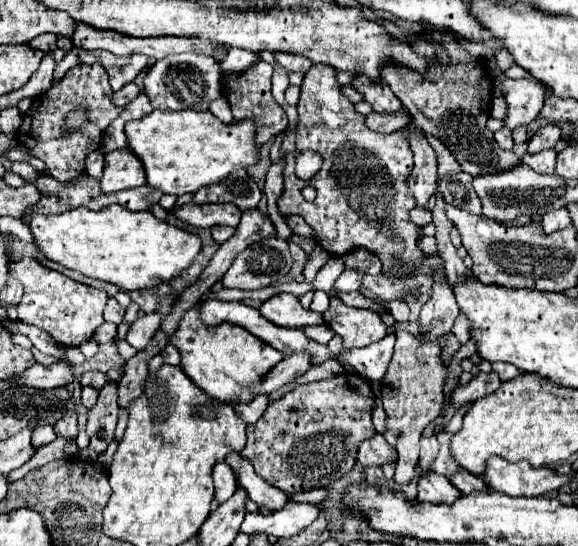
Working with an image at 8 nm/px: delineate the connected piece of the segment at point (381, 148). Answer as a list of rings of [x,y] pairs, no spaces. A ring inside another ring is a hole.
[[[312,66],[302,84],[302,94],[298,102],[298,130],[296,130],[296,150],[316,150],[324,158],[322,170],[312,180],[300,180],[294,174],[294,160],[296,156],[290,152],[286,154],[284,166],[284,194],[278,200],[278,208],[282,216],[300,214],[306,224],[314,230],[314,238],[322,250],[334,256],[344,256],[356,248],[368,250],[376,254],[382,262],[382,274],[386,278],[394,278],[400,274],[392,274],[392,264],[404,262],[408,264],[402,276],[414,278],[418,266],[424,264],[426,256],[418,248],[420,228],[410,220],[410,210],[416,208],[416,200],[406,186],[406,178],[410,176],[414,162],[412,152],[408,150],[408,140],[400,132],[392,132],[388,136],[370,132],[364,126],[364,116],[354,110],[354,104],[340,92],[340,84],[336,82],[336,72],[330,66]],[[304,186],[312,186],[318,194],[314,202],[306,202],[300,190]]]

